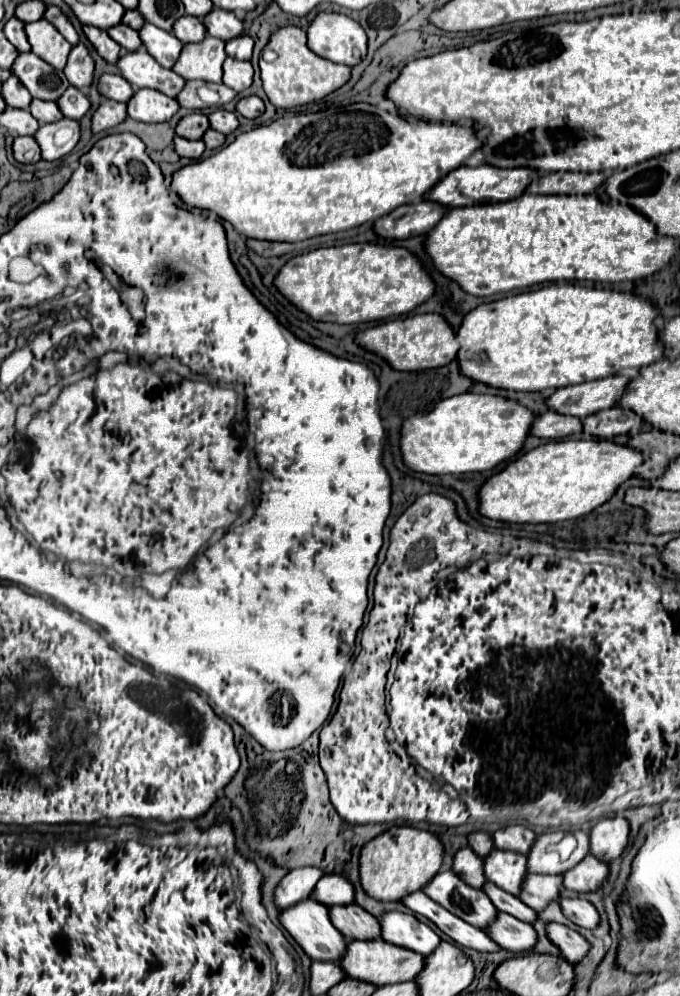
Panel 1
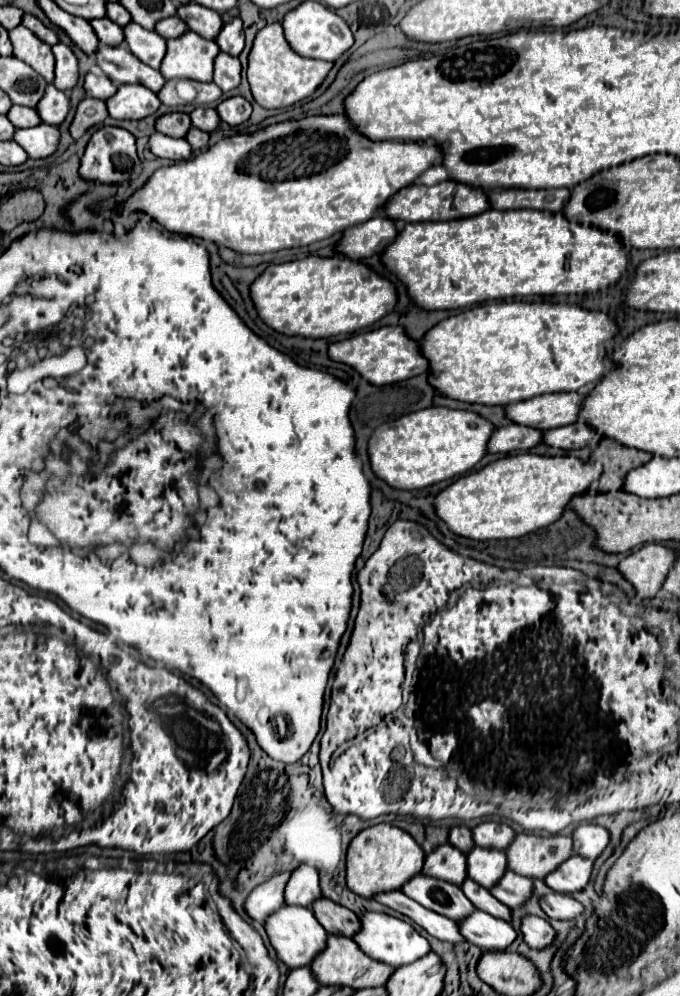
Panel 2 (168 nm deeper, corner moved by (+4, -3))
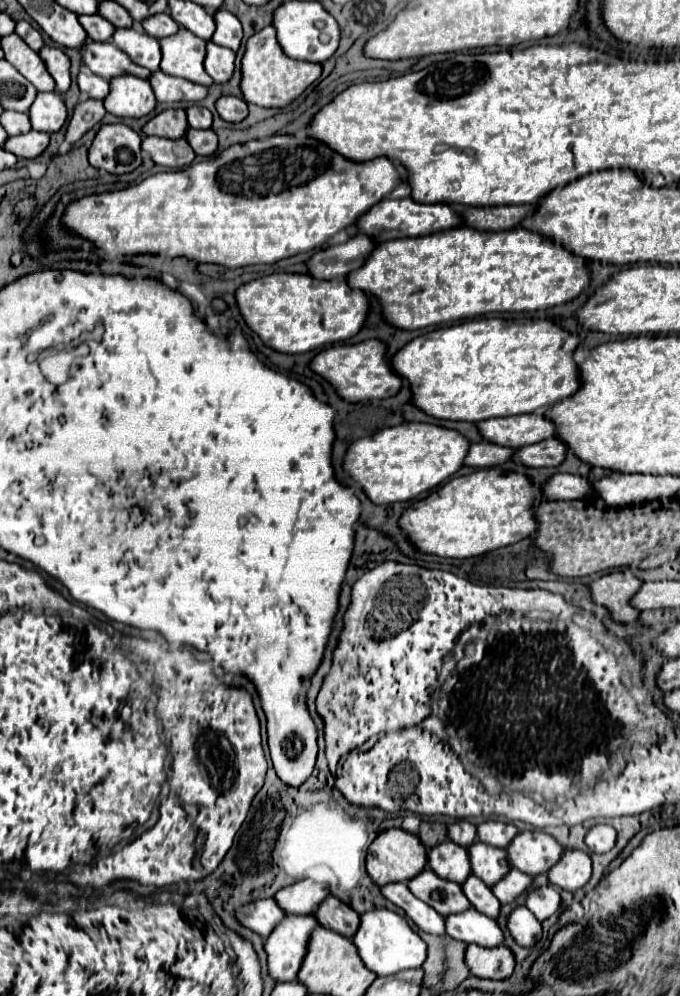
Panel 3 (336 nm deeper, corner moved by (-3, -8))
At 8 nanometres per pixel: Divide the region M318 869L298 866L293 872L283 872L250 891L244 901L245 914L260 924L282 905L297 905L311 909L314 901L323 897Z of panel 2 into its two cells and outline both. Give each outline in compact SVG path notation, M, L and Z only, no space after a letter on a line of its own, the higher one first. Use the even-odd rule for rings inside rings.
M301 865L293 870L284 887L284 903L311 909L314 901L323 897L318 875L318 869L312 866Z
M291 872L278 874L250 891L244 901L245 914L260 924L265 924L268 916L284 905L284 887Z

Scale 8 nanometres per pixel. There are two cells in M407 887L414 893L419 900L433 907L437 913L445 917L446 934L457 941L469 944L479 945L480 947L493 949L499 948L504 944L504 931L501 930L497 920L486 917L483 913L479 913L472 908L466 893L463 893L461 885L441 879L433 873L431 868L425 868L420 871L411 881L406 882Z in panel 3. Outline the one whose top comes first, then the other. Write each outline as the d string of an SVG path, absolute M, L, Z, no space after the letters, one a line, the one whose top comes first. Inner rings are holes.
M431 868L420 871L406 885L415 897L433 907L443 917L467 912L472 908L461 885L441 879Z
M475 908L445 917L446 934L457 941L493 949L504 944L504 931L497 920L486 917Z

